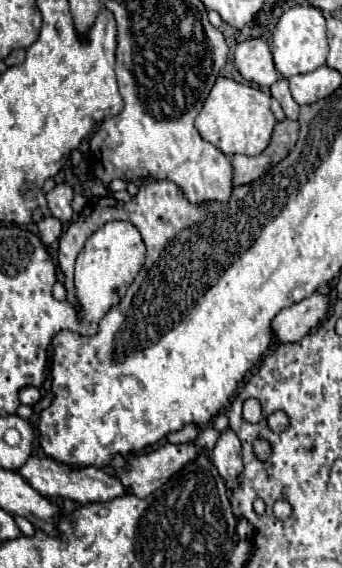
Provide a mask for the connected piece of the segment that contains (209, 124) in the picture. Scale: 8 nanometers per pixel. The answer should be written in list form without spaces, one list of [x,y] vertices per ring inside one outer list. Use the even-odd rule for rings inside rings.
[[[218,76],[216,84],[212,86],[200,114],[196,120],[196,128],[200,136],[220,148],[224,154],[246,154],[258,156],[270,142],[270,134],[274,130],[276,118],[270,110],[270,94],[262,92],[260,88],[240,84],[232,78]]]

